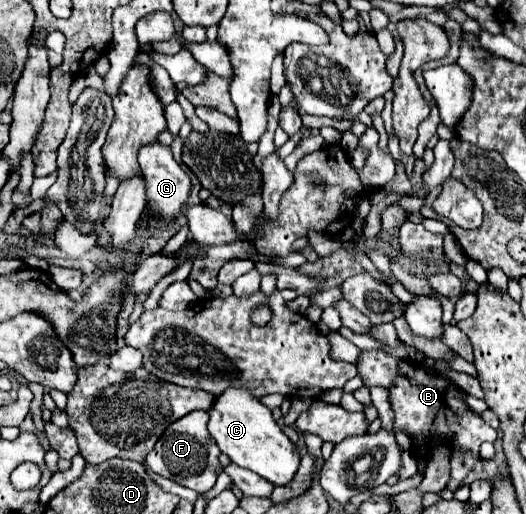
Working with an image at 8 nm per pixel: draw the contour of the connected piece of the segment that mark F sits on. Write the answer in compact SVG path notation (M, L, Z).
M192 411L188 415L184 415L182 419L174 421L164 435L158 439L158 443L154 445L154 449L146 455L144 465L150 467L154 473L168 477L188 489L194 489L196 493L206 493L214 487L218 473L222 471L220 465L220 449L216 447L216 443L212 441L208 429L208 413L206 411Z

